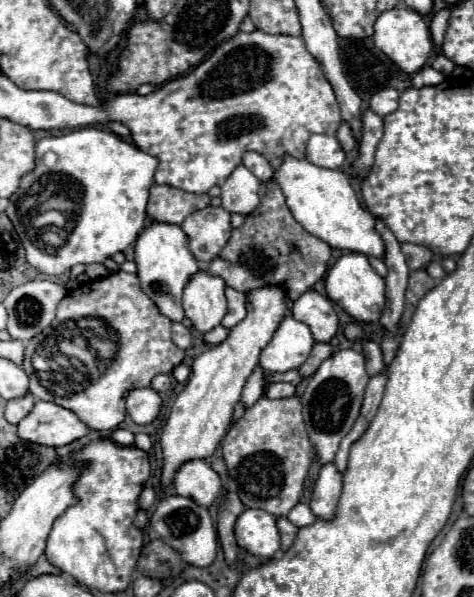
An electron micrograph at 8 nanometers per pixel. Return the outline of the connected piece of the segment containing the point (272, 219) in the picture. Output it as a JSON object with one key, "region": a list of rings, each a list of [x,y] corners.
{"region":[[[273,180],[261,184],[259,198],[259,214],[249,214],[245,224],[233,230],[229,244],[219,252],[215,260],[207,264],[207,268],[215,276],[221,276],[227,286],[239,292],[249,292],[267,284],[283,284],[287,288],[289,300],[293,302],[319,278],[323,278],[329,268],[331,248],[321,238],[309,234],[305,228],[301,228],[301,224],[295,222],[285,204],[285,198],[281,196],[281,188],[277,188]]]}

